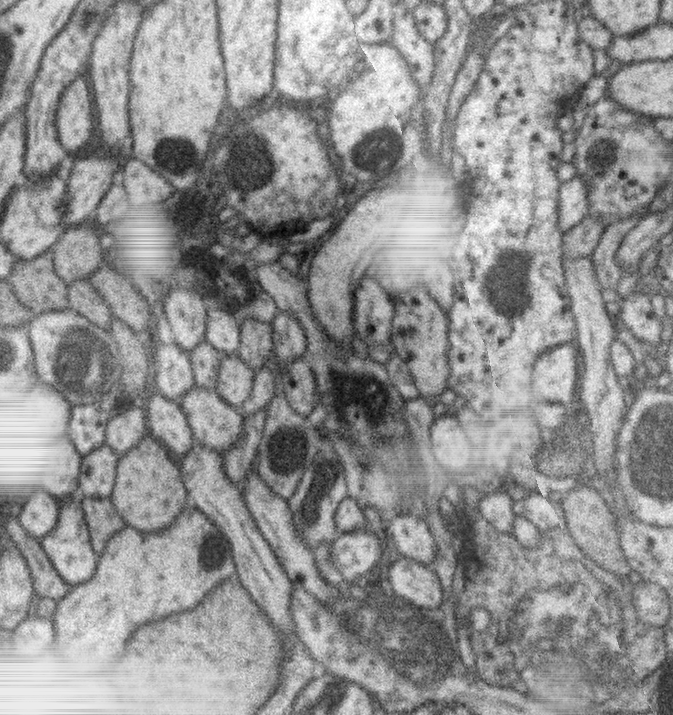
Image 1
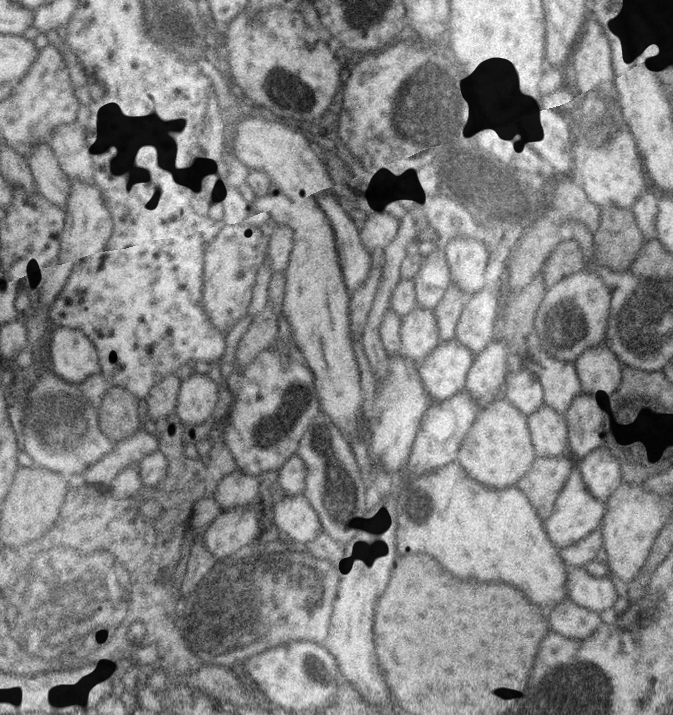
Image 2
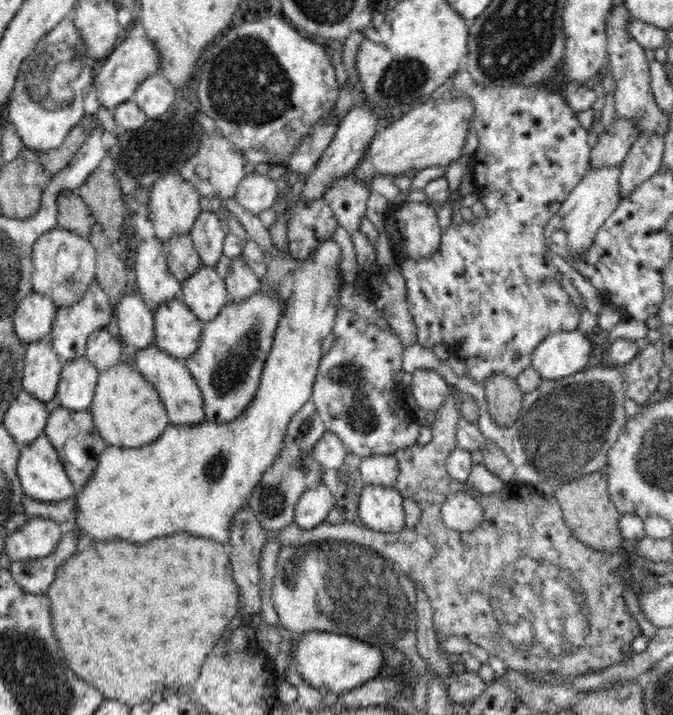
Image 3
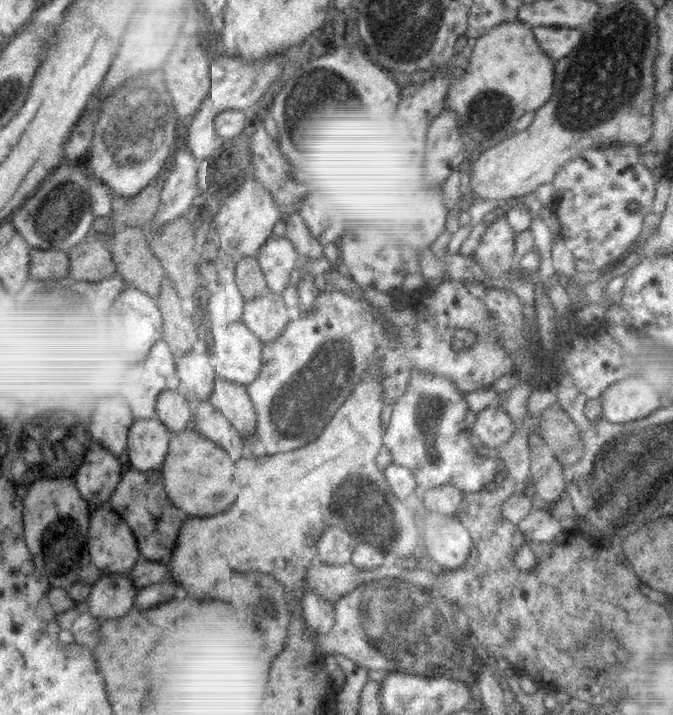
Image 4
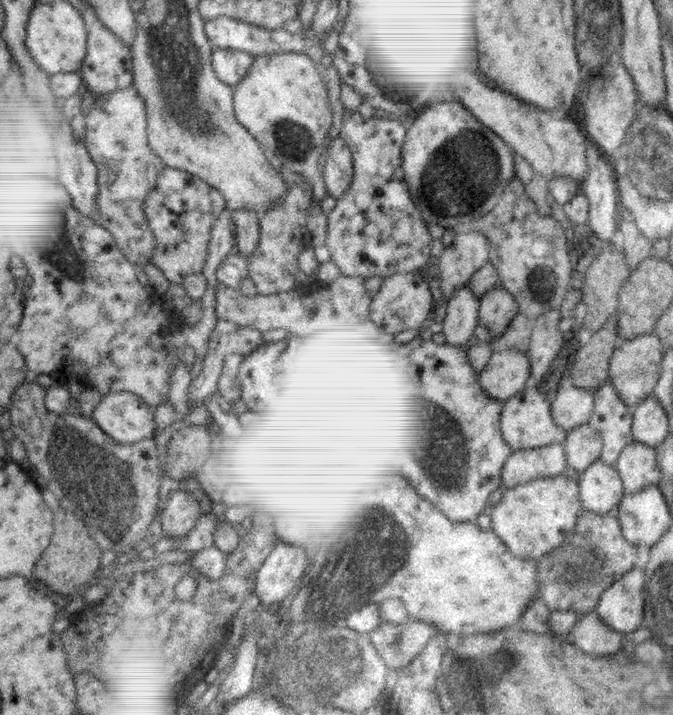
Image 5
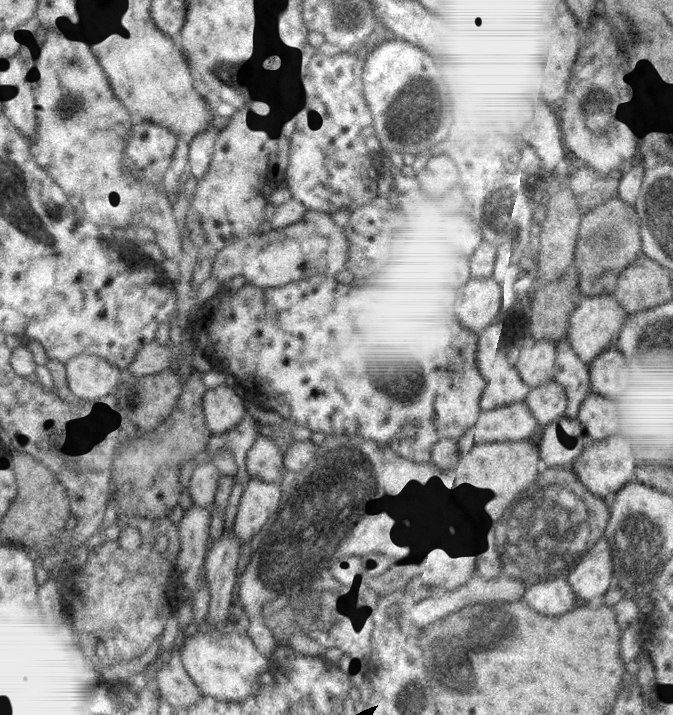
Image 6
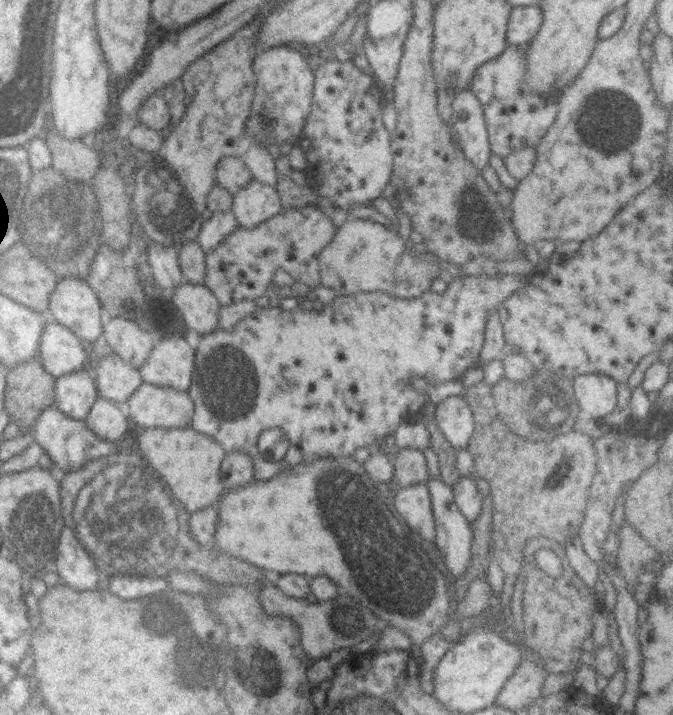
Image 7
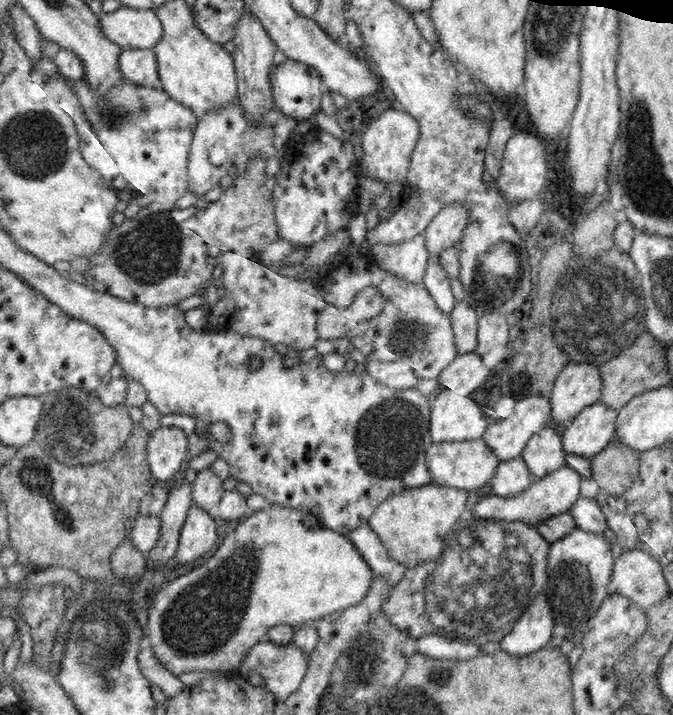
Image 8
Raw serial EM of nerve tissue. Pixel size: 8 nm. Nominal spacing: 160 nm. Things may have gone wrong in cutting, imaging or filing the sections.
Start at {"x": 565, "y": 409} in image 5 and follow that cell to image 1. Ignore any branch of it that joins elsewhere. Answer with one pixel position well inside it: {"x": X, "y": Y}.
{"x": 166, "y": 420}

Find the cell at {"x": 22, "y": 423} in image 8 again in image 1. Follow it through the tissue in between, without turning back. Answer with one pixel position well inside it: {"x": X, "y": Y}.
{"x": 555, "y": 376}

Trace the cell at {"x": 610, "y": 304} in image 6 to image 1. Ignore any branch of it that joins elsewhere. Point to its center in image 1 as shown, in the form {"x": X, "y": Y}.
{"x": 80, "y": 361}

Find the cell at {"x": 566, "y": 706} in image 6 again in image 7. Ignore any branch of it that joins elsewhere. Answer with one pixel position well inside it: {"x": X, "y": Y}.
{"x": 129, "y": 681}

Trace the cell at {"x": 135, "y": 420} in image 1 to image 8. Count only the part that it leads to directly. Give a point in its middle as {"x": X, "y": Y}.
{"x": 506, "y": 437}

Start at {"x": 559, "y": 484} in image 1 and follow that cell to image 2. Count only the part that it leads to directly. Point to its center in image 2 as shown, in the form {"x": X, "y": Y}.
{"x": 129, "y": 451}

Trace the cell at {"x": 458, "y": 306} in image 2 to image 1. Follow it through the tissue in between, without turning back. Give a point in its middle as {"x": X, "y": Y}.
{"x": 205, "y": 359}

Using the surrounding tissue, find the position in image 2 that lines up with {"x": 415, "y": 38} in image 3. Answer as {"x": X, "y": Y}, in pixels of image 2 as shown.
{"x": 264, "y": 40}

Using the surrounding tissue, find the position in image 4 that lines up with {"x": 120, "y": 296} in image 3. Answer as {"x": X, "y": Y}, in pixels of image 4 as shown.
{"x": 189, "y": 363}

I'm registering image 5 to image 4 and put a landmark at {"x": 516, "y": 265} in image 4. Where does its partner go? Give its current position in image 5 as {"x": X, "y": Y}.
{"x": 256, "y": 296}

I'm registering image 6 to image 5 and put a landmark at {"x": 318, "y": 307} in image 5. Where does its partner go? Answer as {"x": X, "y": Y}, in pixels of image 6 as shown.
{"x": 283, "y": 254}

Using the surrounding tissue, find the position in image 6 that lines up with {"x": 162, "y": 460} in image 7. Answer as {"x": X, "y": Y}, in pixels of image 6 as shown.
{"x": 506, "y": 474}

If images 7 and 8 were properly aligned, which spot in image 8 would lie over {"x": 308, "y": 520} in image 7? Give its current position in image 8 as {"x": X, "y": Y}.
{"x": 301, "y": 566}

